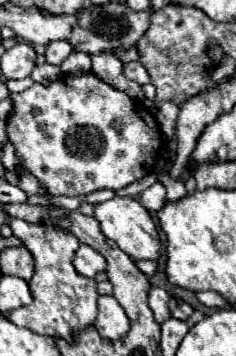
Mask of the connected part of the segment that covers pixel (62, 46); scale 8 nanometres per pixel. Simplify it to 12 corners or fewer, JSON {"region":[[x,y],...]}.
{"region":[[52,41],[46,47],[46,61],[60,65],[70,55],[68,41]]}

